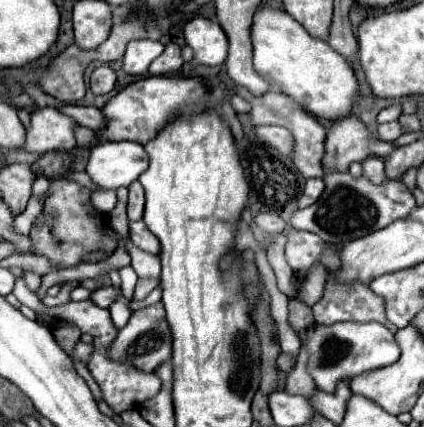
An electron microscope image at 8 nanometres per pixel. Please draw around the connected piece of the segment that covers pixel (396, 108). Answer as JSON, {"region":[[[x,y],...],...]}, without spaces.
{"region":[[[393,104],[393,106],[387,106],[387,108],[383,108],[381,112],[379,112],[379,116],[377,116],[377,122],[381,124],[381,122],[393,122],[393,120],[397,120],[401,116],[401,104]]]}

